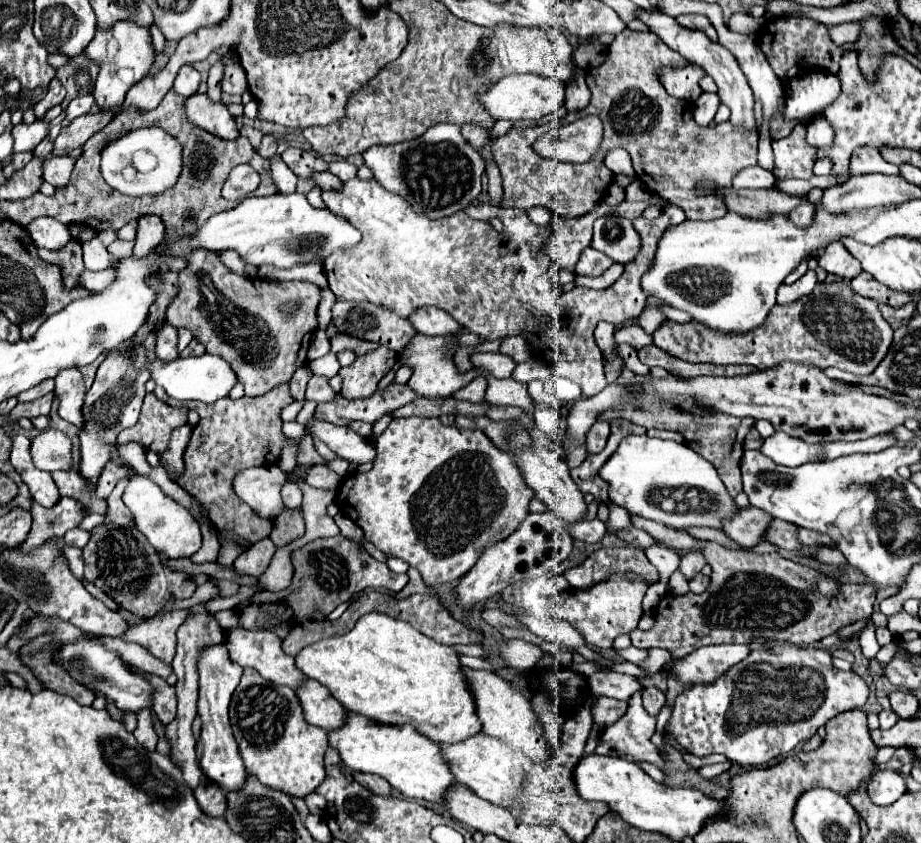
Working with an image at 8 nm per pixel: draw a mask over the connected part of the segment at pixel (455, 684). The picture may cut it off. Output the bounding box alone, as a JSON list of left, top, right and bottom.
[295,612,481,742]

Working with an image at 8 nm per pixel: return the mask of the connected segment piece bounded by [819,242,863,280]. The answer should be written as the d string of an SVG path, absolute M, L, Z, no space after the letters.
M831 242L827 246L825 254L819 258L819 266L831 274L837 274L837 276L849 278L849 280L863 272L861 264L839 242Z

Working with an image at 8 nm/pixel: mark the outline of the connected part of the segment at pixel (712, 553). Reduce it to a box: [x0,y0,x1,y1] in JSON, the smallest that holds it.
[631,514,875,658]

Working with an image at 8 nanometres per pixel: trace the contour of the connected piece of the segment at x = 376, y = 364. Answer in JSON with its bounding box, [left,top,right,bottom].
[338,346,397,399]

